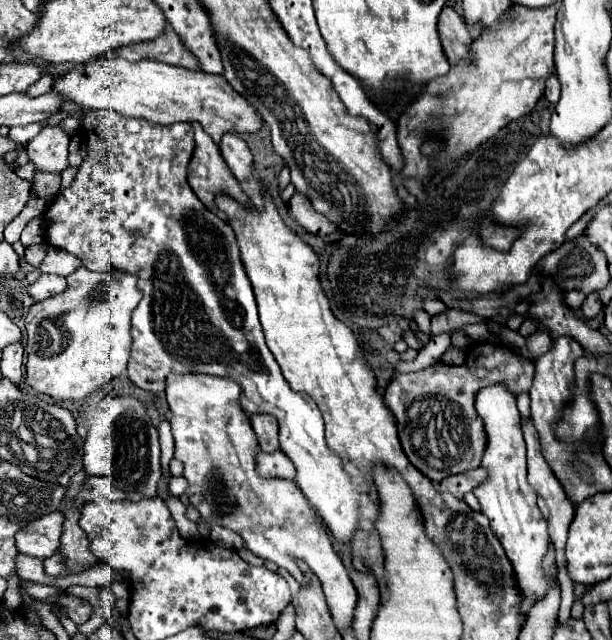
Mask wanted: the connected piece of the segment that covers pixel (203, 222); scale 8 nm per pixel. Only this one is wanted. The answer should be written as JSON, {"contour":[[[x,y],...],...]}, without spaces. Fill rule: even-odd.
{"contour":[[[92,110],[86,112],[82,124],[86,124],[87,130],[92,130],[86,138],[88,144],[88,156],[84,158],[82,166],[78,168],[72,184],[50,204],[48,212],[44,214],[44,220],[48,224],[46,228],[46,240],[48,244],[62,248],[74,256],[78,256],[82,260],[82,264],[92,270],[92,272],[106,272],[110,268],[116,268],[120,272],[128,272],[128,274],[136,274],[138,276],[138,288],[142,290],[142,300],[136,306],[136,310],[132,312],[132,354],[128,360],[128,378],[140,386],[146,392],[162,392],[164,384],[166,384],[166,376],[168,374],[188,374],[188,372],[202,372],[202,374],[212,374],[212,376],[222,376],[222,378],[230,378],[236,384],[240,384],[242,388],[242,398],[240,404],[248,414],[272,414],[278,422],[280,422],[280,450],[294,462],[296,466],[296,484],[300,486],[300,490],[304,492],[304,496],[308,498],[308,502],[316,508],[316,512],[320,514],[320,518],[324,520],[326,528],[330,530],[336,548],[338,550],[350,550],[350,544],[354,540],[354,534],[360,526],[360,494],[356,492],[350,474],[344,470],[340,456],[330,450],[330,446],[324,440],[324,420],[322,414],[316,406],[316,402],[308,396],[308,394],[300,394],[294,392],[288,382],[284,380],[284,376],[280,374],[280,366],[276,366],[276,360],[272,356],[272,352],[266,346],[264,340],[264,332],[258,320],[258,310],[256,310],[256,300],[254,300],[254,292],[250,286],[250,280],[242,268],[242,260],[240,260],[240,250],[236,244],[236,236],[234,230],[228,226],[228,222],[224,222],[222,218],[218,218],[216,214],[212,214],[198,198],[196,194],[192,194],[192,188],[186,182],[186,170],[188,170],[188,162],[194,150],[194,132],[192,126],[188,122],[176,122],[172,126],[160,126],[154,122],[148,122],[144,118],[128,118],[122,114],[116,114],[112,110]]]}

